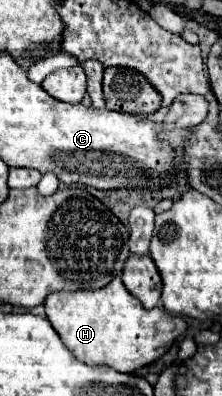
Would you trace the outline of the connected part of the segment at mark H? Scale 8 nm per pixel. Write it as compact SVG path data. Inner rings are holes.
M120 277L98 291L58 291L44 301L46 317L64 341L64 345L92 367L112 367L122 373L134 373L136 369L160 359L174 341L174 317L156 307L146 311L138 299L134 299L124 287Z

